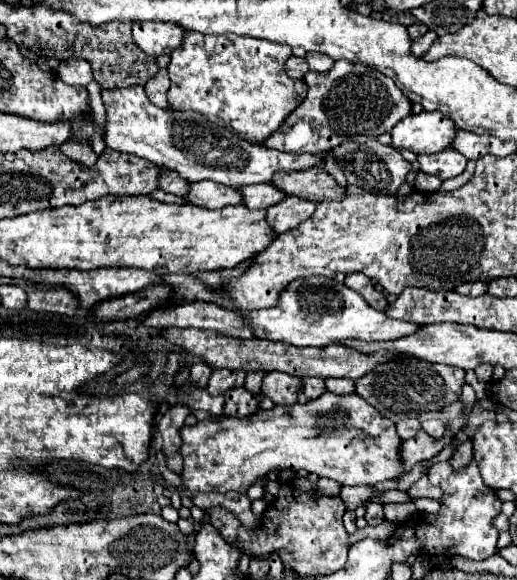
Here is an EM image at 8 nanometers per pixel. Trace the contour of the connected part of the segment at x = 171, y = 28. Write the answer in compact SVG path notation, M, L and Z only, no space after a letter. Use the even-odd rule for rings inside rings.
M134 22L132 28L134 42L140 46L140 50L154 56L166 52L170 54L172 50L176 50L182 44L184 34L186 30L172 22ZM156 50L166 50L166 52L156 52Z

